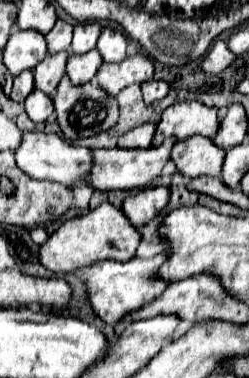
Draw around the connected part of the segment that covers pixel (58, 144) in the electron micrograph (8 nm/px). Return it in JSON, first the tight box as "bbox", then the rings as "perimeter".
{"bbox":[16,132,90,186],"perimeter":[[[24,132],[22,142],[16,148],[16,166],[30,178],[36,180],[52,180],[64,186],[70,186],[78,174],[86,174],[86,166],[90,166],[90,148],[72,146],[58,134],[44,132]]]}

